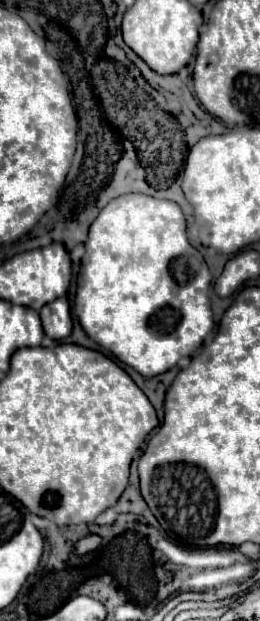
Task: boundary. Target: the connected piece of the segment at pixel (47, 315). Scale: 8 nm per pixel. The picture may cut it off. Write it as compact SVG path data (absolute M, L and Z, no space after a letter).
M57 298L55 302L49 302L47 306L43 306L43 310L39 314L41 314L43 330L49 338L63 340L71 334L73 320L71 320L67 298Z

